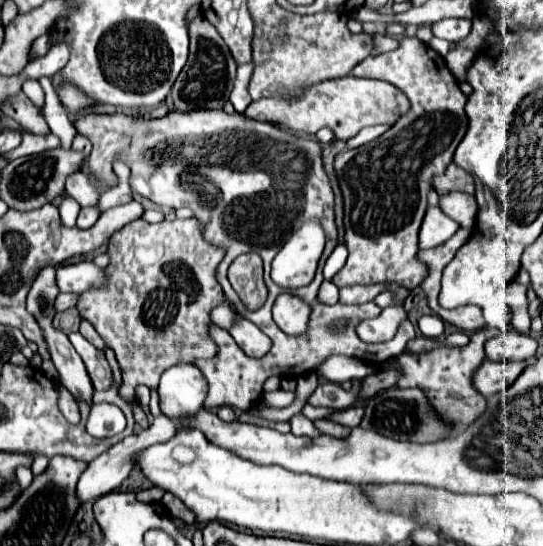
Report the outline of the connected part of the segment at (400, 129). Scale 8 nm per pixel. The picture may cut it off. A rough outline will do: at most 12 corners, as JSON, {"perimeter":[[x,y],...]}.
{"perimeter":[[417,37],[351,75],[411,111],[335,157],[349,257],[337,287],[429,273],[417,235],[467,97]]}

